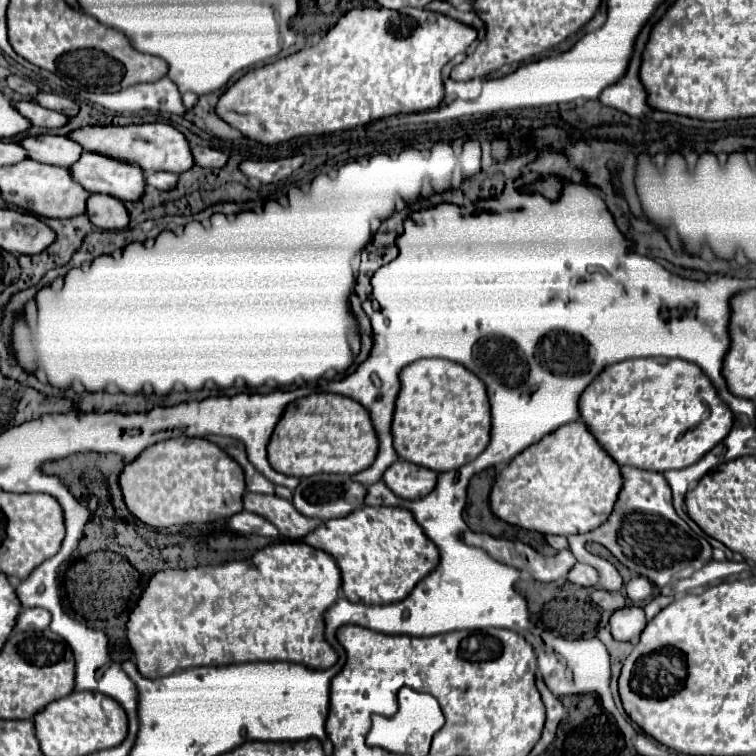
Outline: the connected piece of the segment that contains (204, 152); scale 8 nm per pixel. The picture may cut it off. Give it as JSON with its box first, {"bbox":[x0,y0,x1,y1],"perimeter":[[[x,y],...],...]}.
{"bbox":[193,146,227,168],"perimeter":[[[195,146],[193,158],[195,158],[195,164],[203,168],[223,168],[227,164],[227,156],[223,152],[215,148],[205,148],[205,146]]]}

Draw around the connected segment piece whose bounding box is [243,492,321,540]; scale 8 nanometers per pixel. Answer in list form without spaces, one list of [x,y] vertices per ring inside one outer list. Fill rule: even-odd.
[[[247,492],[243,496],[243,502],[245,502],[245,510],[271,520],[279,528],[281,536],[289,540],[301,540],[321,524],[319,518],[307,518],[299,514],[291,502],[279,496]]]

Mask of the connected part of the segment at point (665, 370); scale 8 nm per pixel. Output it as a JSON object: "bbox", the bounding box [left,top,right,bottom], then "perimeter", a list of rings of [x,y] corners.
{"bbox":[579,358,733,472],"perimeter":[[[635,358],[609,366],[583,392],[579,412],[593,436],[615,462],[655,472],[679,470],[695,464],[721,444],[733,428],[733,412],[719,398],[707,374],[697,364],[671,358]]]}

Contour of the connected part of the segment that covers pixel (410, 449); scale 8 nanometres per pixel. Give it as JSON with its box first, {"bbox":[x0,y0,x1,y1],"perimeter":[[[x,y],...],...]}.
{"bbox":[393,358,491,472],"perimeter":[[[429,358],[401,372],[401,392],[395,402],[393,446],[399,458],[435,472],[457,470],[475,460],[491,440],[491,406],[487,386],[463,364]]]}

